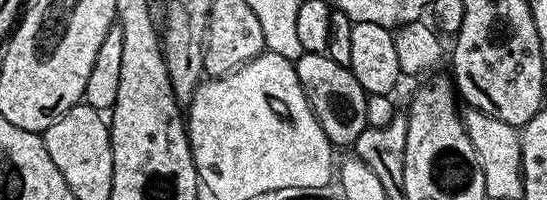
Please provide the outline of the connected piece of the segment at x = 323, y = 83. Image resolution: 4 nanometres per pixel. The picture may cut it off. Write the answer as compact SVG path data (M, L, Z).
M304 52L295 60L298 82L308 99L308 105L322 126L326 138L337 149L351 149L358 134L368 128L366 122L366 102L369 95L354 78L352 69L340 66L333 58L323 52Z

